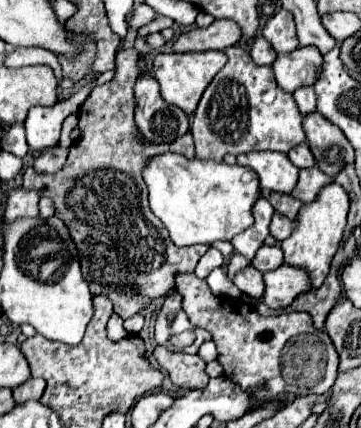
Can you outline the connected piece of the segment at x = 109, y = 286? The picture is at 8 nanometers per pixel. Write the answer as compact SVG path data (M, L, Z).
M134 47L120 49L116 53L116 73L110 83L94 87L88 99L82 103L78 111L78 127L84 129L82 139L78 139L68 153L68 161L62 171L54 175L38 175L34 169L26 169L24 175L24 189L38 191L44 197L50 197L56 207L56 217L60 217L76 249L80 253L80 267L82 275L90 285L92 295L106 295L114 303L114 313L122 319L128 319L148 307L154 299L166 297L170 289L174 289L174 279L178 273L192 273L200 255L206 253L208 245L194 245L194 247L176 247L164 223L150 211L148 207L148 187L142 179L142 169L160 153L180 153L186 159L194 159L194 141L192 135L186 133L182 139L168 143L168 145L154 145L146 143L134 125L134 95L132 87L138 77L138 51Z

